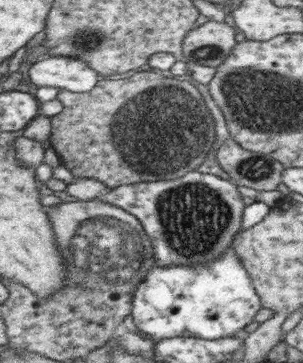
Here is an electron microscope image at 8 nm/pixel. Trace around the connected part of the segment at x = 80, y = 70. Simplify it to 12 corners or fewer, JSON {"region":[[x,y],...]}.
{"region":[[57,55],[33,63],[37,88],[93,91],[100,73],[87,61]]}

